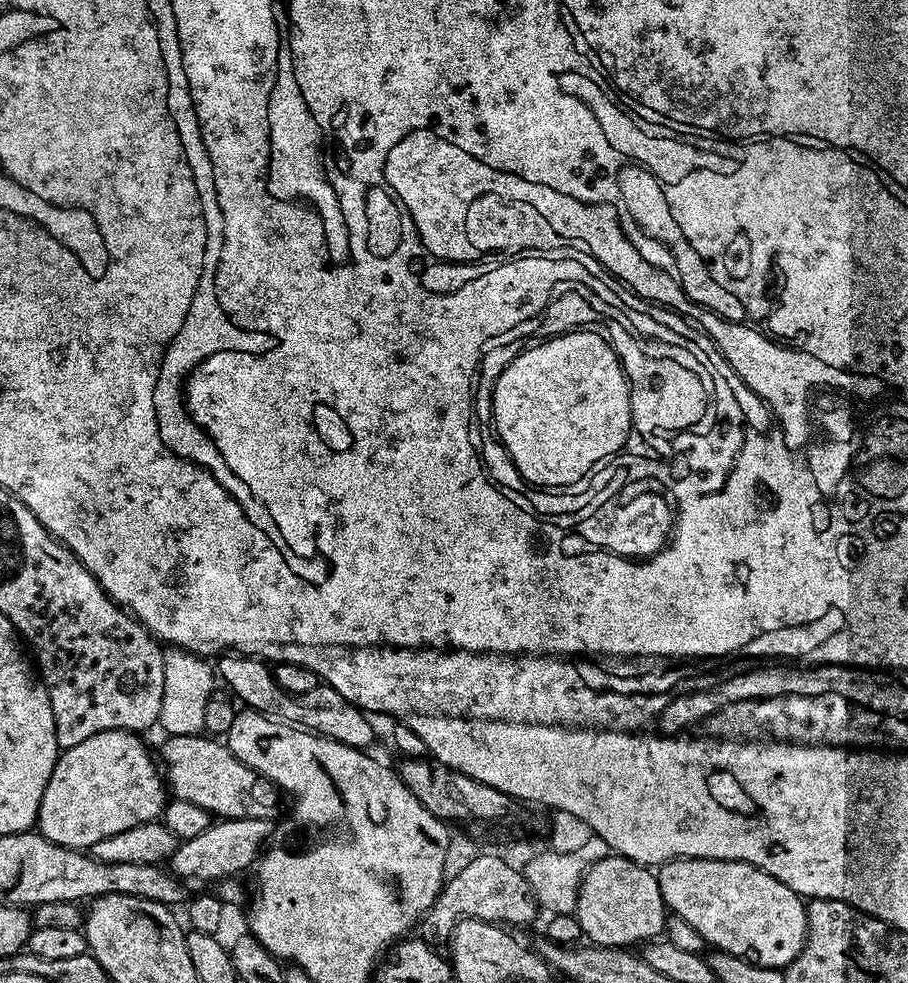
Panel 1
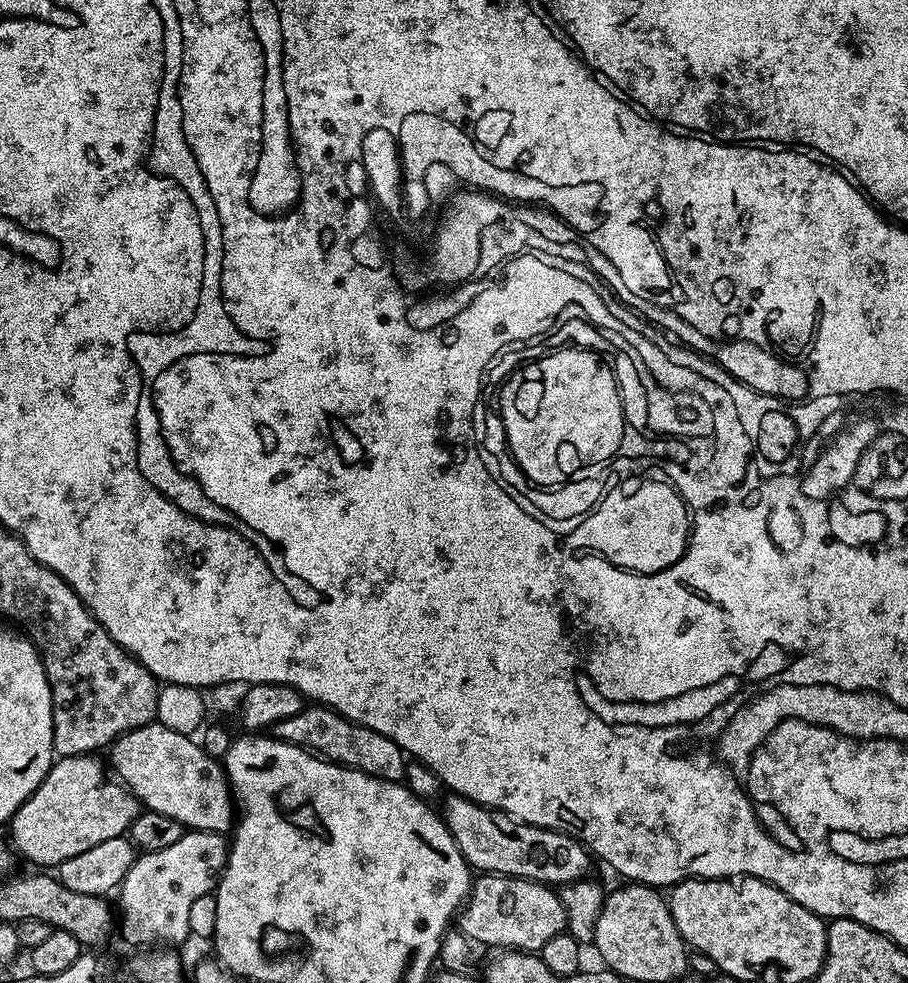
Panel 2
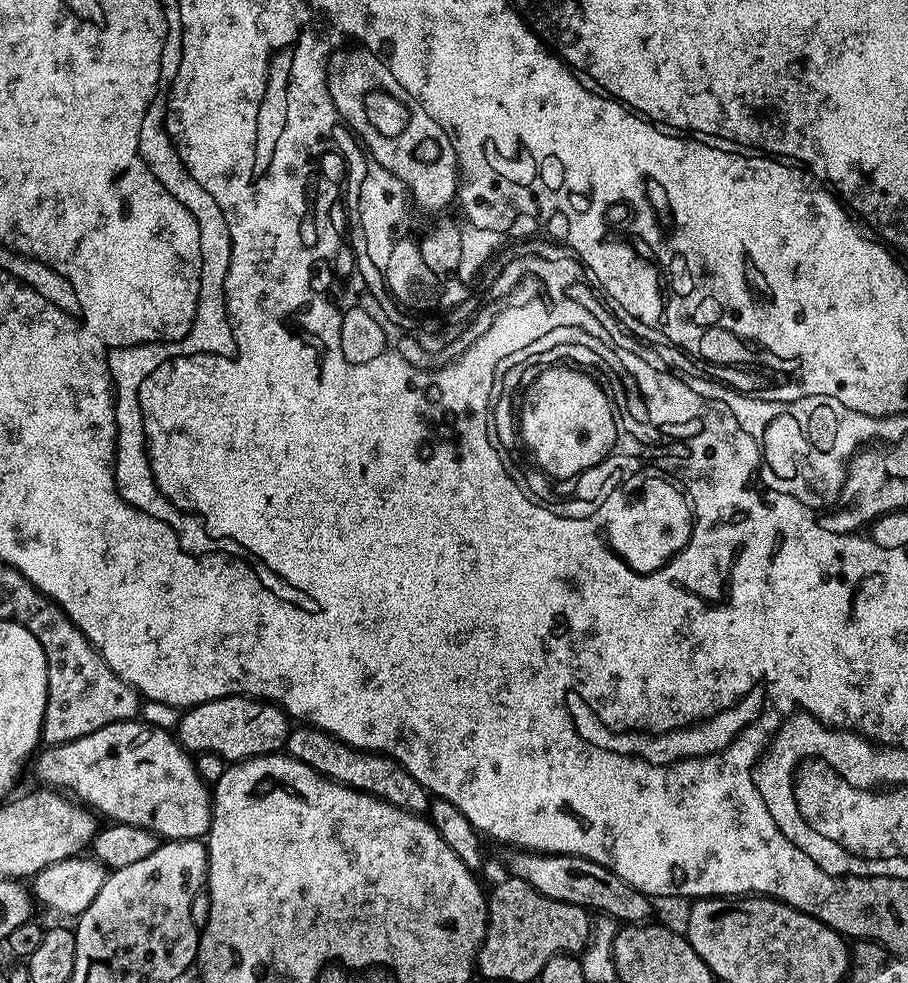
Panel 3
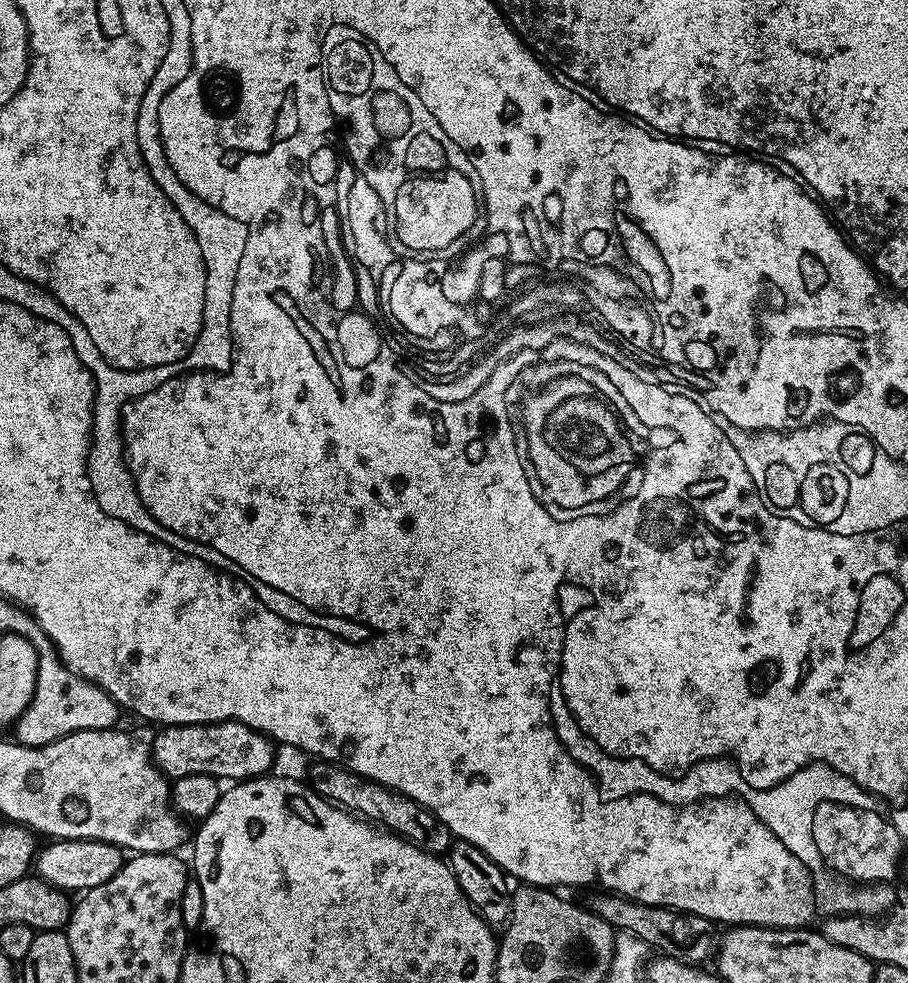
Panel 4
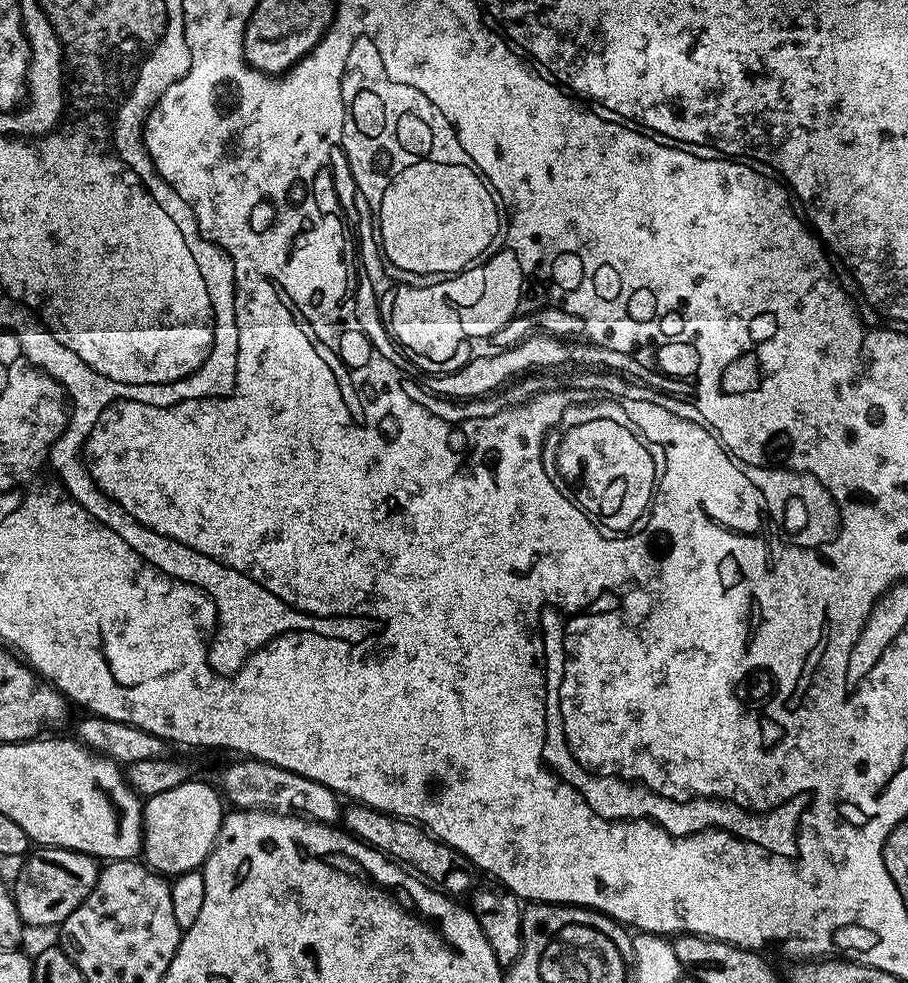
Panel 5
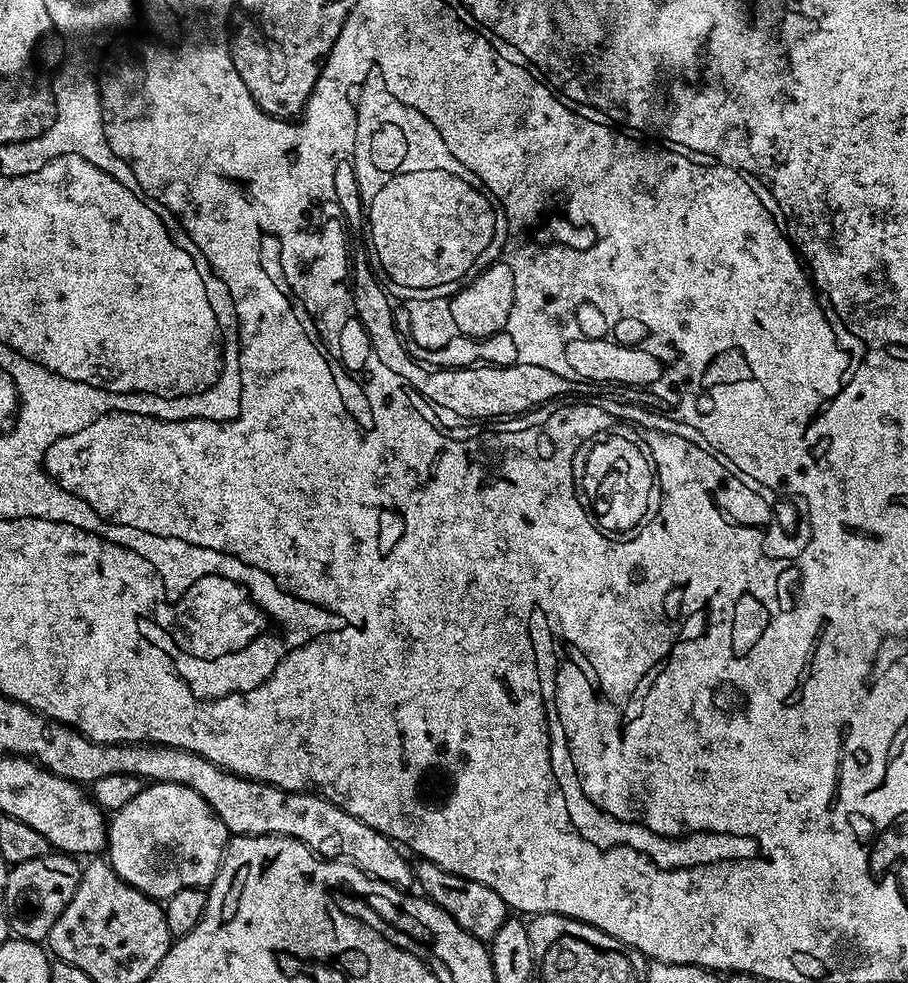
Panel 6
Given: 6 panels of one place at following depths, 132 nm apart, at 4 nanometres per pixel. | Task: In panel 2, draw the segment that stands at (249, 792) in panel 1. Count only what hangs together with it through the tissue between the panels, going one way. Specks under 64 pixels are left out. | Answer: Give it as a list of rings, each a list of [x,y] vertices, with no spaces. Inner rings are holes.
[[[153,722],[130,730],[125,736],[120,736],[112,741],[112,764],[116,767],[115,775],[119,777],[125,788],[135,794],[136,799],[149,812],[167,814],[170,818],[178,818],[185,829],[193,832],[219,832],[228,834],[234,828],[234,797],[224,772],[223,763],[211,757],[203,749],[200,742],[192,736],[183,736],[158,722]]]

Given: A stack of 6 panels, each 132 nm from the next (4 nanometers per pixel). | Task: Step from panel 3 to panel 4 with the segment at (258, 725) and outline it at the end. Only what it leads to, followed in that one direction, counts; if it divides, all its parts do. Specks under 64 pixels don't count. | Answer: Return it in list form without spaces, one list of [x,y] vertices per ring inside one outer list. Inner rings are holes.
[[[223,720],[217,724],[174,724],[161,727],[157,732],[160,733],[156,741],[153,739],[150,744],[152,758],[169,781],[175,782],[190,774],[206,774],[221,782],[239,782],[273,771],[273,741],[237,720]]]

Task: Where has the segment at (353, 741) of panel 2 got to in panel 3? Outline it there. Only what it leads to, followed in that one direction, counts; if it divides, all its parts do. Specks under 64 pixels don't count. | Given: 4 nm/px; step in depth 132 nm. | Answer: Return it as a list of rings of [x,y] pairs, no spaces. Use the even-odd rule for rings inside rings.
[[[296,726],[288,734],[287,755],[293,760],[310,766],[318,774],[337,784],[345,784],[356,792],[367,792],[379,800],[385,800],[395,808],[417,814],[427,813],[430,793],[404,769],[397,760],[390,756],[381,756],[378,752],[363,752],[361,748],[351,748],[329,732],[311,726]]]

